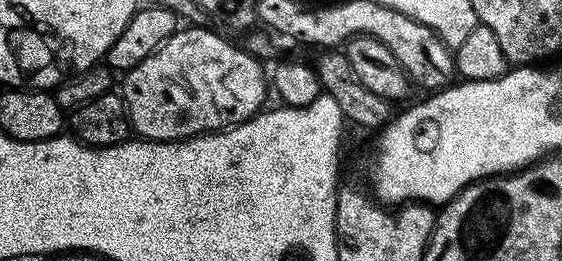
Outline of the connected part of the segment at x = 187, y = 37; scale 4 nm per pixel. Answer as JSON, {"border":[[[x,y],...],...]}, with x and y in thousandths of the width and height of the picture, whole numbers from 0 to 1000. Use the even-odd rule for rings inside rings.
{"border":[[[322,107],[313,130],[304,134],[292,169],[283,180],[269,215],[262,215],[262,230],[254,230],[247,245],[240,245],[240,261],[233,261],[221,287],[222,345],[219,341],[219,372],[222,379],[222,421],[230,437],[230,475],[238,517],[249,521],[253,533],[267,544],[320,544],[324,529],[347,529],[354,513],[368,513],[399,498],[406,487],[418,483],[425,467],[438,467],[440,456],[450,448],[473,402],[472,345],[475,360],[475,284],[464,272],[464,253],[456,218],[445,207],[441,188],[413,176],[400,146],[391,146],[379,107]]]}

